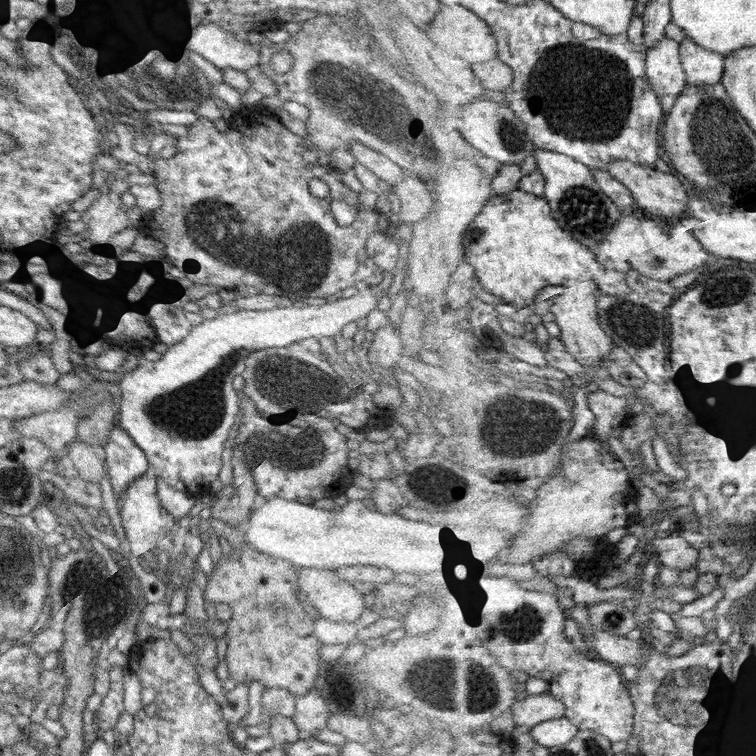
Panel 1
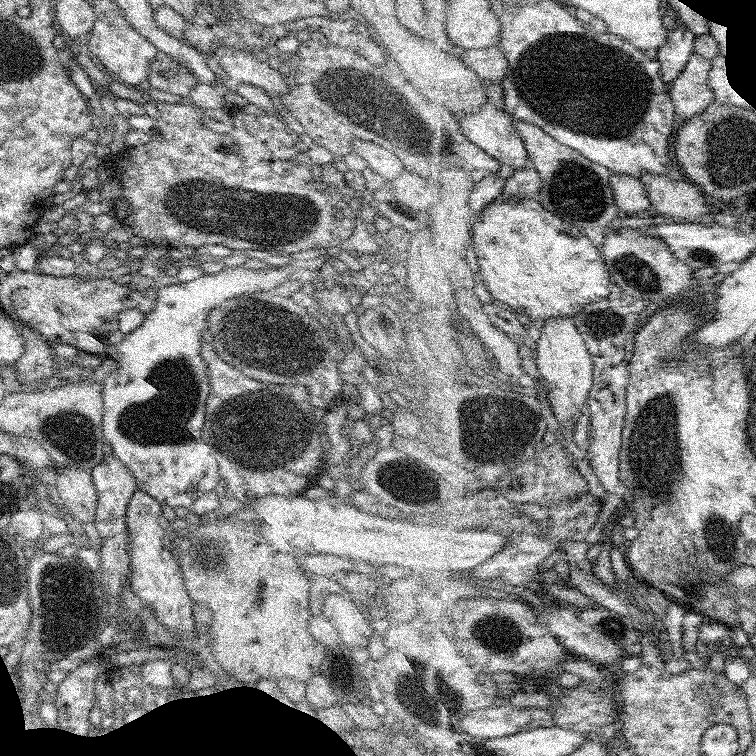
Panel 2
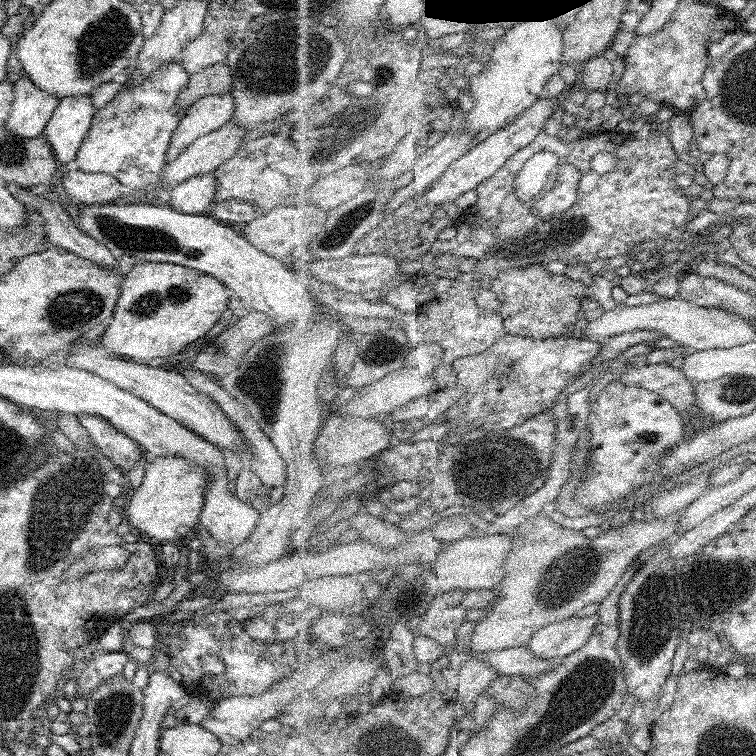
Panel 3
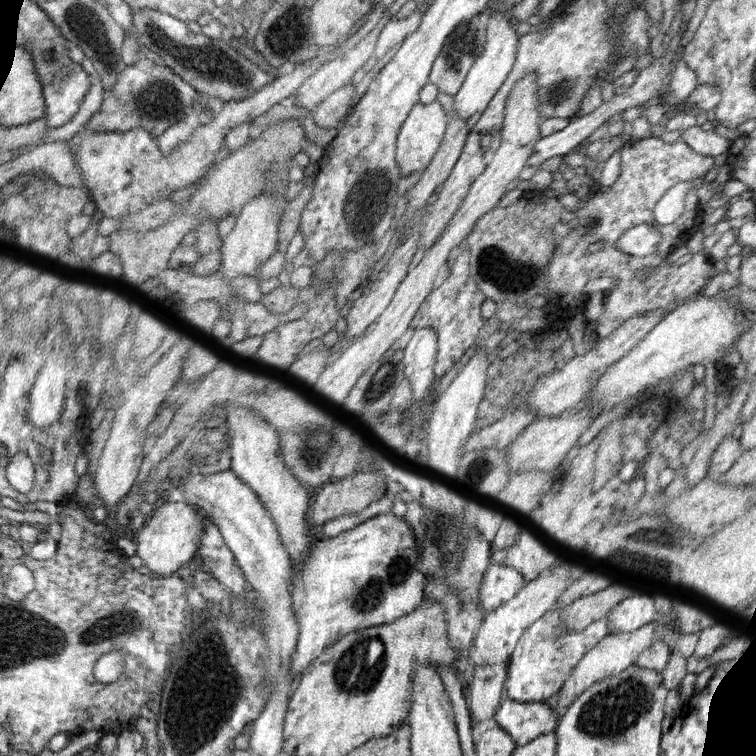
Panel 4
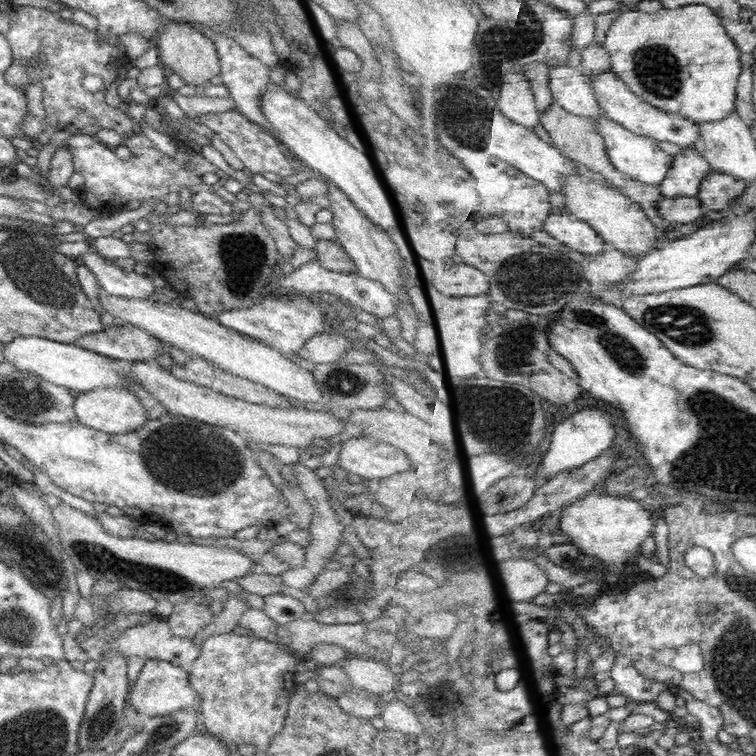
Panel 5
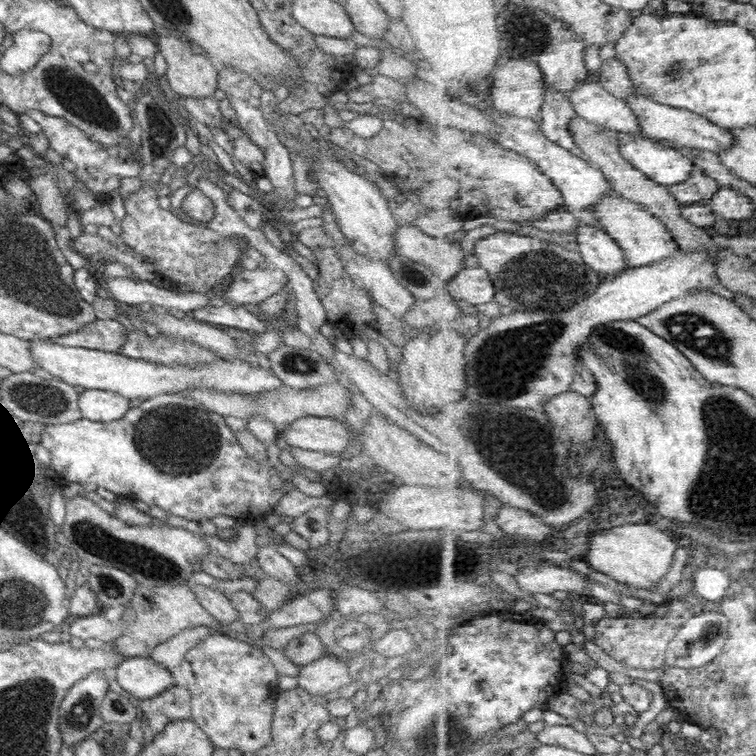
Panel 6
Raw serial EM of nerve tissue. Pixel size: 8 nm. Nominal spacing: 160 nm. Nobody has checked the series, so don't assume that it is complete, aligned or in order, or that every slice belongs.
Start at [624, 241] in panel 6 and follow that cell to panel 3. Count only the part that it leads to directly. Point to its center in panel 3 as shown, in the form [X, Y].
[203, 155]

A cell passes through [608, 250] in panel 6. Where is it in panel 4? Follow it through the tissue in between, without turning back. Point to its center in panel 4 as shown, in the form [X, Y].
[499, 584]

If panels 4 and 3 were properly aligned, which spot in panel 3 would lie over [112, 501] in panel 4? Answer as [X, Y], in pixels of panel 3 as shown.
[199, 574]

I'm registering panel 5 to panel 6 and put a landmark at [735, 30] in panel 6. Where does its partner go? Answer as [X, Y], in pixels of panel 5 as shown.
[722, 33]

